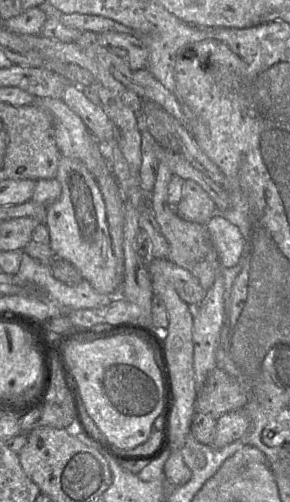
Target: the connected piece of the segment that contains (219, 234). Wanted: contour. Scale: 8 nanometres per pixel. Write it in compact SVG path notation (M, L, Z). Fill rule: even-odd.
M214 215L205 225L217 251L222 268L235 266L243 253L244 239L237 226L221 215Z

